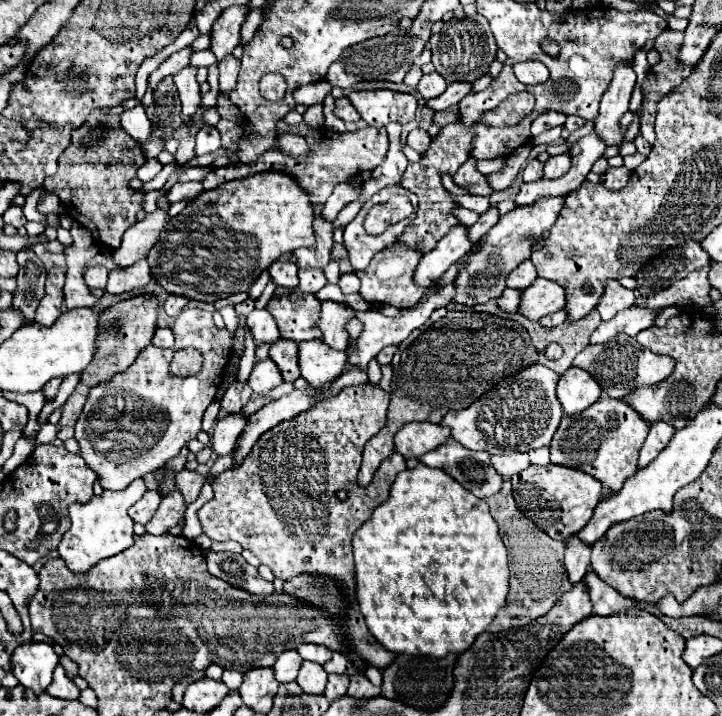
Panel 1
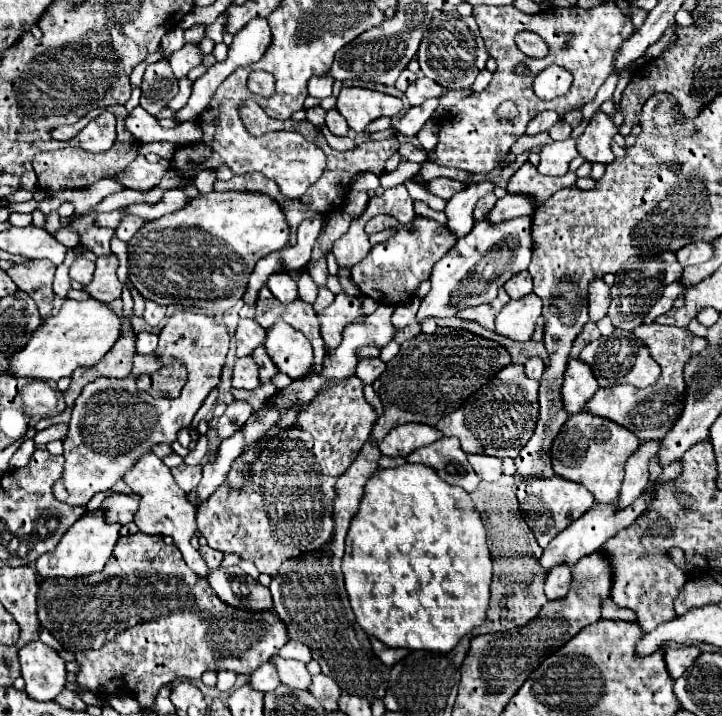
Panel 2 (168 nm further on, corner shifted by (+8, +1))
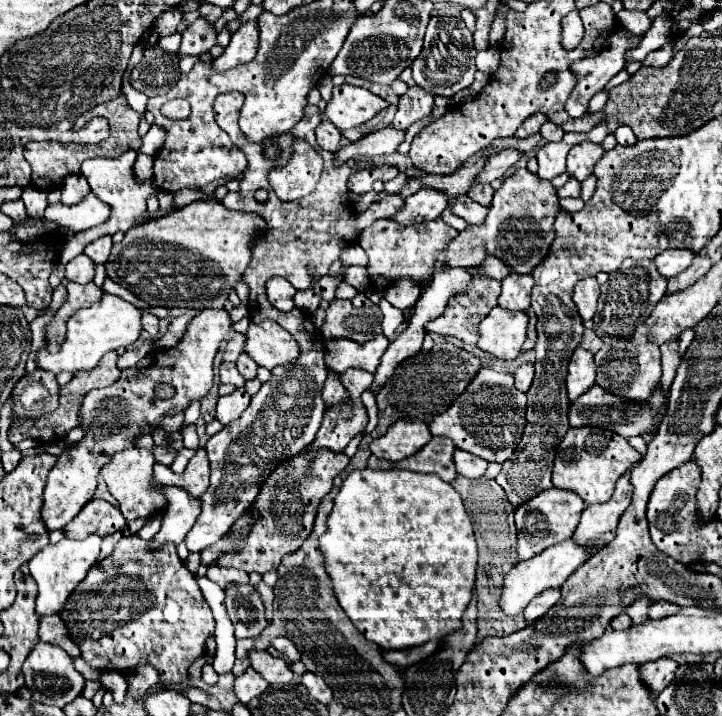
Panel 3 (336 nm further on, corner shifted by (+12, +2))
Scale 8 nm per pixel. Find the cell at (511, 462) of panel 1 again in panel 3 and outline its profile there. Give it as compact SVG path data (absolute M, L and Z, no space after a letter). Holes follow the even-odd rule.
M456 449L454 451L454 465L456 465L456 473L458 475L464 475L464 477L470 477L470 479L476 479L476 477L482 477L486 467L488 467L488 461L468 453L468 451L460 451Z

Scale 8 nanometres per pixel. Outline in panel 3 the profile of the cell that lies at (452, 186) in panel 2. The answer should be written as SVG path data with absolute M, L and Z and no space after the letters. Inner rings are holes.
M422 187L418 193L408 197L404 201L402 211L396 211L390 219L400 223L400 225L432 221L432 219L438 219L442 215L446 205L448 205L448 197L442 191Z

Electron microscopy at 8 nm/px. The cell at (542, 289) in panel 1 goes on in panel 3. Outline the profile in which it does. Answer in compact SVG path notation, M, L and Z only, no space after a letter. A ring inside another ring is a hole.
M494 307L480 323L478 349L494 355L496 359L512 361L520 355L526 341L528 315L524 311L506 311Z

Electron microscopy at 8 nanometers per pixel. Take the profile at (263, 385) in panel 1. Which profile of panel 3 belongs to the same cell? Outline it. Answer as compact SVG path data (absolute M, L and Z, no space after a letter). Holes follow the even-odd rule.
M222 363L220 365L220 383L232 383L234 387L244 387L244 377L236 369L236 363Z

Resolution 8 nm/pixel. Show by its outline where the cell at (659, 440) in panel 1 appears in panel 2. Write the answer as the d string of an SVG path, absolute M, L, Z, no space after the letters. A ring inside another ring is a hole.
M652 440L652 442L642 442L638 450L628 458L624 484L620 490L620 498L616 502L618 508L626 508L628 504L632 504L640 496L640 492L648 486L650 480L648 464L652 458L658 456L658 452L660 452L660 440Z

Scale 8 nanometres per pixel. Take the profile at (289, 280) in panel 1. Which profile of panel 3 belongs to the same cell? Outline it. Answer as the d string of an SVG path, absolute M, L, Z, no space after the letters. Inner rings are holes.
M272 277L266 283L268 301L278 311L290 311L294 307L294 293L296 293L296 289L286 279L282 279L282 277Z

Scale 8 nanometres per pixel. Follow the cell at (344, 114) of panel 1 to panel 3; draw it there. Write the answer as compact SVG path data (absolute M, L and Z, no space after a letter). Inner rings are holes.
M322 121L316 129L316 143L324 151L336 151L340 147L340 133L330 121Z

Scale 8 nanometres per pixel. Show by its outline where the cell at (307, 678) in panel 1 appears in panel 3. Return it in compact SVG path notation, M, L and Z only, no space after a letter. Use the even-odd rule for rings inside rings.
M250 649L248 651L248 661L250 661L250 667L256 673L260 673L270 685L296 681L296 675L288 669L288 663L278 659L278 657L272 657L268 651Z

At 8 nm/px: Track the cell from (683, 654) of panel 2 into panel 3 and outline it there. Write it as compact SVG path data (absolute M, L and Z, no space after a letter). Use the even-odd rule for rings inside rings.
M666 657L652 661L648 665L640 665L640 671L642 671L640 681L648 687L652 697L656 697L662 693L662 689L666 689L672 683L676 667L678 667L678 663L674 663L672 659L666 659Z

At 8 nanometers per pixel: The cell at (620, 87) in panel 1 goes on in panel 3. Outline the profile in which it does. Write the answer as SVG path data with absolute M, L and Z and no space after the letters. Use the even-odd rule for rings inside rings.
M580 143L576 145L566 159L566 173L568 177L576 179L576 181L584 181L588 175L592 175L592 169L596 165L596 161L604 155L602 147L596 143Z

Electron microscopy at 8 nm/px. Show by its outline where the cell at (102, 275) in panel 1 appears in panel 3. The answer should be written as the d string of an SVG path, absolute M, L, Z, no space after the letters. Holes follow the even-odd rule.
M78 255L74 257L68 265L66 265L66 279L68 281L74 281L74 283L80 283L80 285L86 285L94 279L94 261L88 257L88 255Z

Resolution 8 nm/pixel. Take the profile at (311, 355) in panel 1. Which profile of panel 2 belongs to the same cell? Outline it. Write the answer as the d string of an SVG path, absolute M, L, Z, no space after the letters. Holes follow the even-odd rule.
M276 322L272 328L268 328L264 348L268 350L278 370L288 374L292 380L302 380L312 374L312 344L290 324Z

